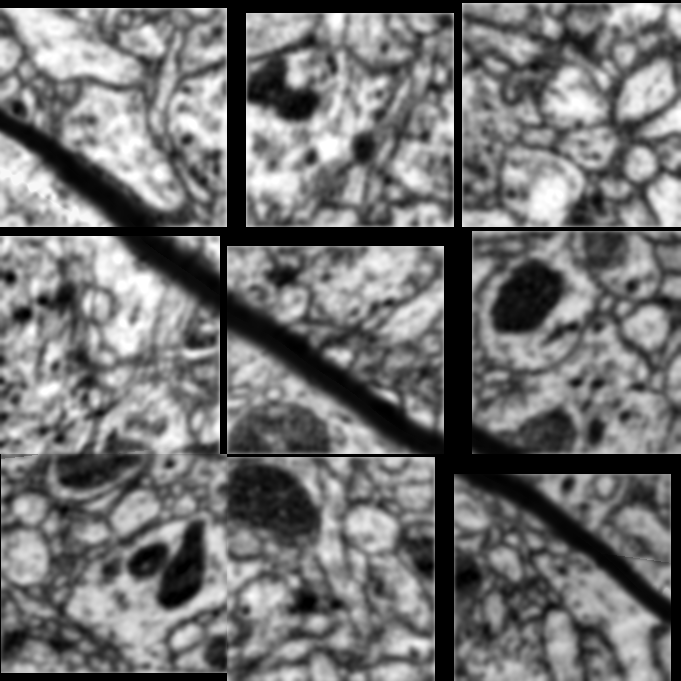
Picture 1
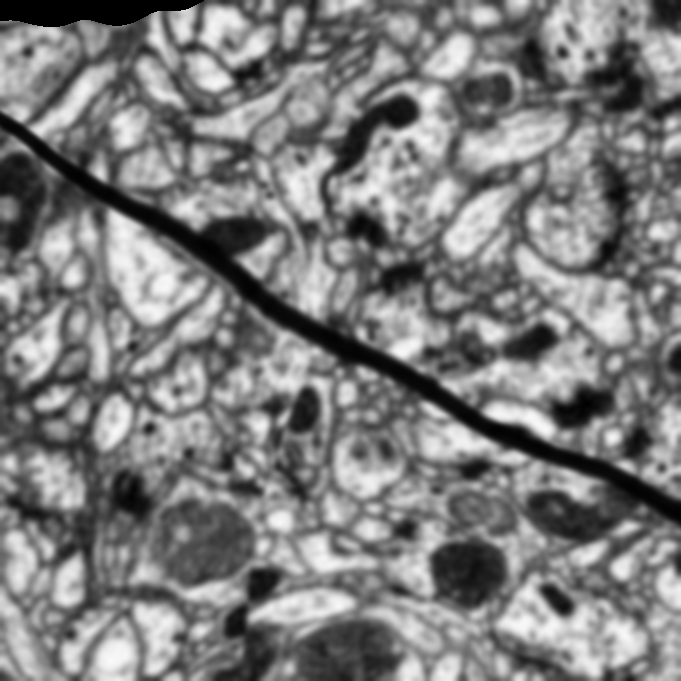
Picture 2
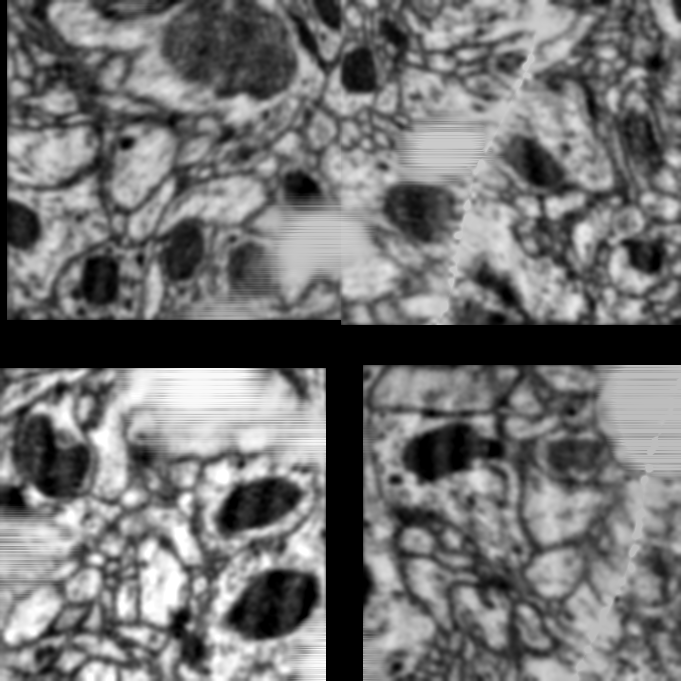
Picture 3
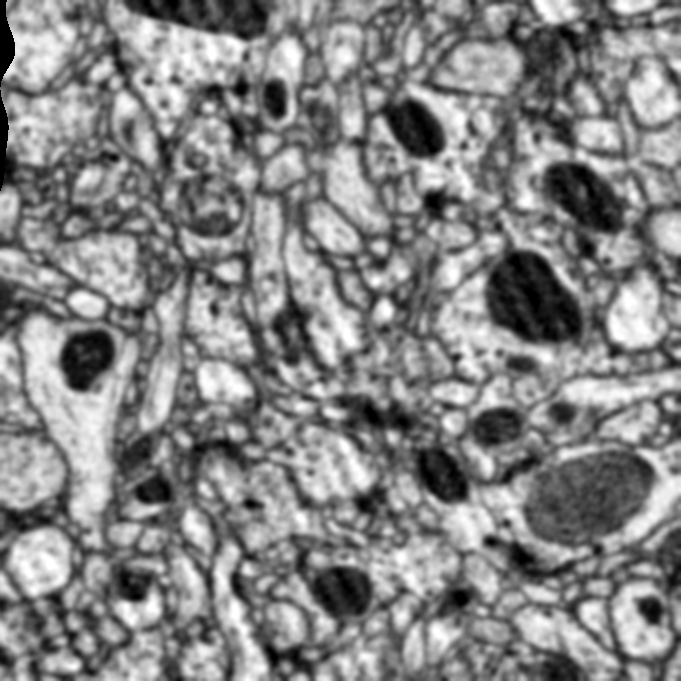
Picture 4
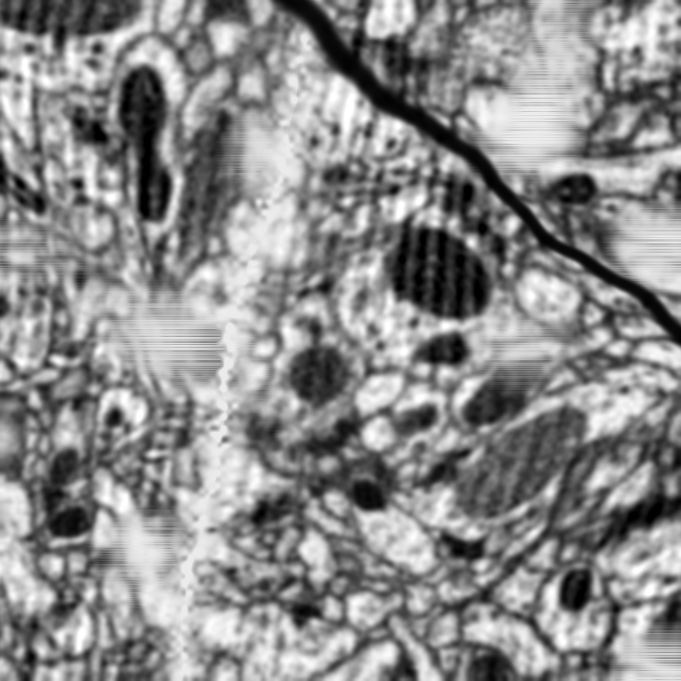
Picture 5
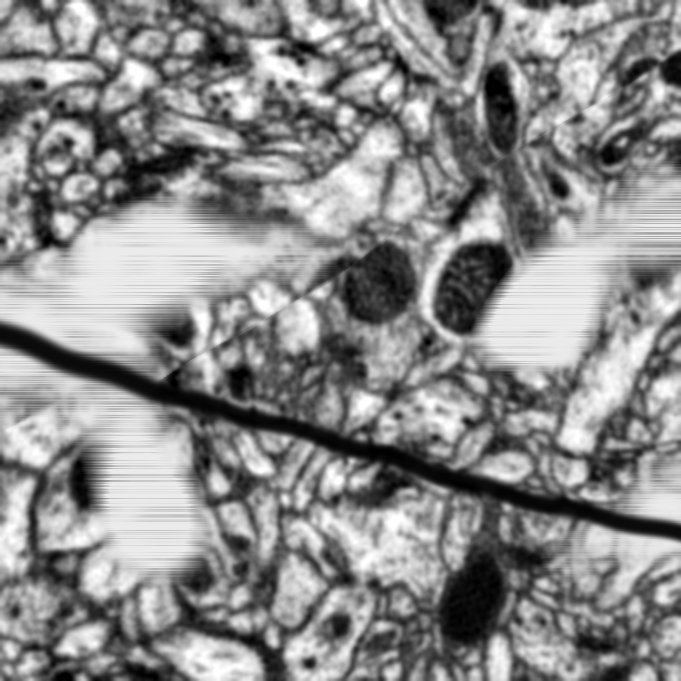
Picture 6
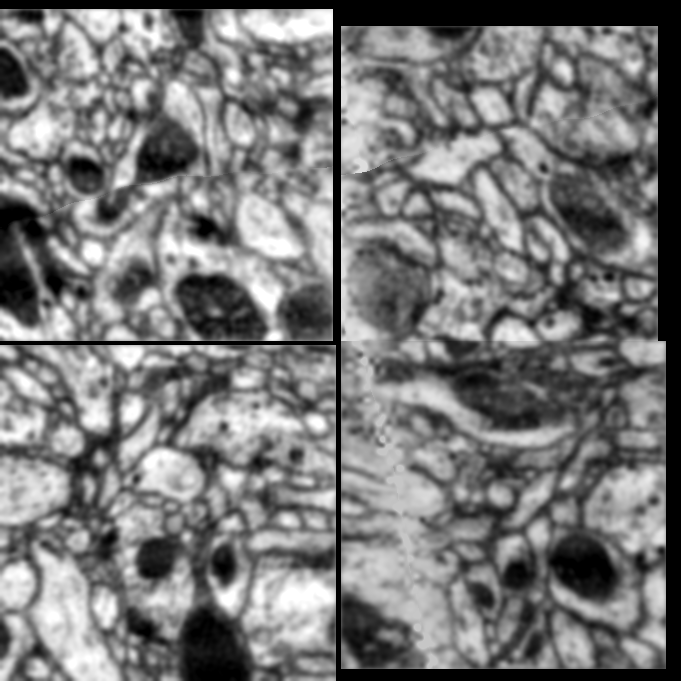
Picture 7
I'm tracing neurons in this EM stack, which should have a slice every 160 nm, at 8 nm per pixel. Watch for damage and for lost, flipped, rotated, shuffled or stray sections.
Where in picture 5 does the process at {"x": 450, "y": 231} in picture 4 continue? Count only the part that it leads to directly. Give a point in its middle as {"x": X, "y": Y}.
{"x": 362, "y": 218}

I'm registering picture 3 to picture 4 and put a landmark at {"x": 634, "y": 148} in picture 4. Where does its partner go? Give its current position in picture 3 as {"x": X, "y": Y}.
{"x": 196, "y": 463}

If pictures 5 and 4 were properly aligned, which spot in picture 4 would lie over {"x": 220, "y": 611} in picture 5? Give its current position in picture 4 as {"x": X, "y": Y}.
{"x": 301, "y": 614}

